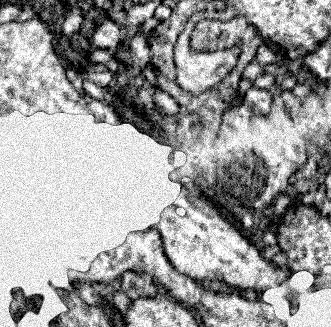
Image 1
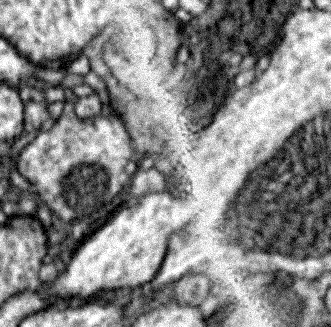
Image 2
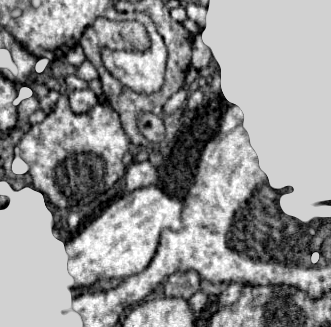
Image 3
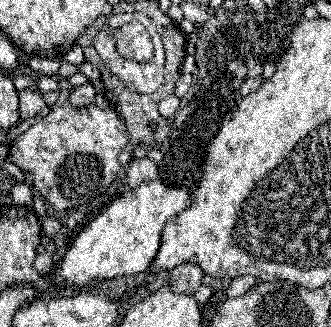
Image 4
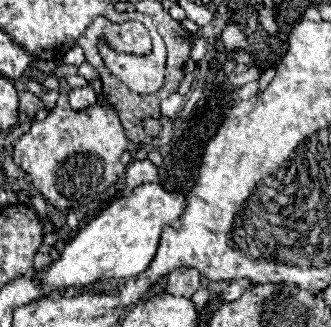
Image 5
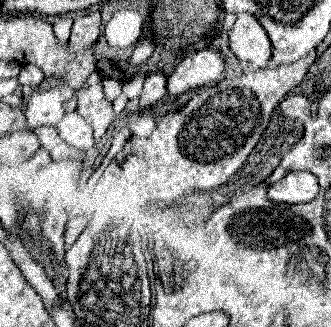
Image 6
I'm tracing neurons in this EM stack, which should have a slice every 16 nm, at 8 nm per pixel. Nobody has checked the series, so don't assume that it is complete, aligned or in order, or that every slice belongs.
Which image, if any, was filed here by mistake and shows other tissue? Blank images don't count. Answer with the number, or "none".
6

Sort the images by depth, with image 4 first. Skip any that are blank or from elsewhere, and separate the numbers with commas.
4, 2, 5, 1, 3

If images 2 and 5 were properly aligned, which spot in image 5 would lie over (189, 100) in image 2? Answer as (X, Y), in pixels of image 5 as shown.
(198, 109)

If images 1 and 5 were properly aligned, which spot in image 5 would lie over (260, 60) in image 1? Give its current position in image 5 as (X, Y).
(80, 61)

